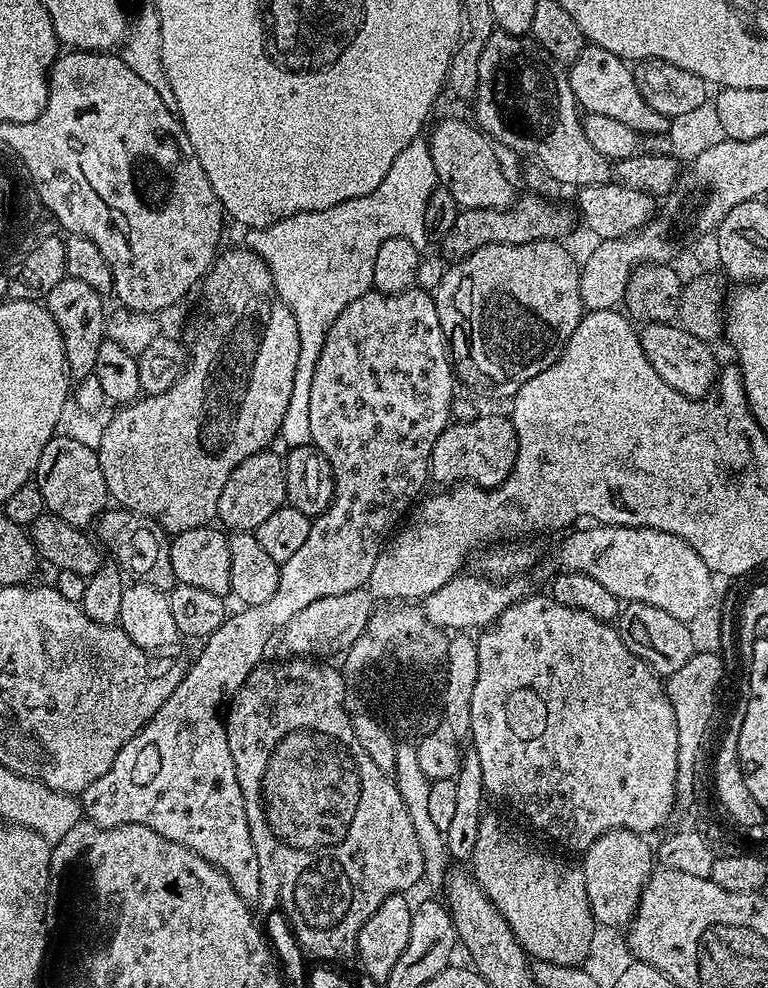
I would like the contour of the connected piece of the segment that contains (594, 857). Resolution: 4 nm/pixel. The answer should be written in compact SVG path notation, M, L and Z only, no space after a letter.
M619 828L602 834L583 852L586 898L590 898L590 910L597 924L620 930L636 917L640 895L654 871L654 848L644 840L647 839L639 832Z

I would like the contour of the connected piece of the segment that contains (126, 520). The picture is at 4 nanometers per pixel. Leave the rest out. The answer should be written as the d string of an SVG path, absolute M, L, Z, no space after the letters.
M112 506L101 512L94 525L94 532L106 552L108 547L108 552L112 555L109 557L119 564L133 581L154 586L159 592L169 593L176 587L178 581L174 566L170 566L170 536L157 520L132 512L128 508Z

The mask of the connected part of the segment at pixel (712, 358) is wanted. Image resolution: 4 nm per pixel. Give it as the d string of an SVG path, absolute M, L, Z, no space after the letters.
M676 322L646 324L639 329L639 333L642 350L650 366L658 370L658 378L662 378L666 386L678 390L684 396L693 398L708 394L718 375L718 363L716 364L716 356L712 353L713 345L709 341L699 340Z

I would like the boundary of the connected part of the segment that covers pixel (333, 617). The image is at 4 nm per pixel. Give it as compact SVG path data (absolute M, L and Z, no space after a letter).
M366 588L347 591L333 597L320 598L296 614L282 630L284 644L294 656L326 658L328 654L343 653L359 638L376 609L376 600Z

